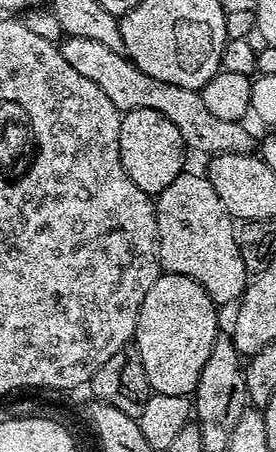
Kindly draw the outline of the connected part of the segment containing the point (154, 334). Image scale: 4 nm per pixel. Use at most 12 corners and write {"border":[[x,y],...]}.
{"border":[[163,273],[133,347],[154,392],[194,394],[221,332],[205,287]]}

